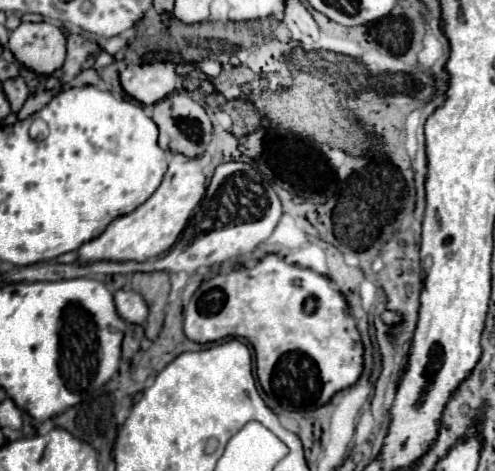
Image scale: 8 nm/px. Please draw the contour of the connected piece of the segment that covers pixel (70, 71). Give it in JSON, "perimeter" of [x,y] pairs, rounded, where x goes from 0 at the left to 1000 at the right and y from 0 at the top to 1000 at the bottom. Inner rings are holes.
{"perimeter":[[[145,66],[133,79],[133,87],[137,87],[137,117],[125,138],[125,163],[133,172],[141,172],[145,163],[154,163],[166,151],[166,138],[182,117],[198,121],[210,104],[186,79],[178,79],[162,66]]]}

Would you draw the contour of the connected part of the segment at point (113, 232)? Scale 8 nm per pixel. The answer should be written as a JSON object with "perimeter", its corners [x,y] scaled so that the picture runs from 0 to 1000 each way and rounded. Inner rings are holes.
{"perimeter":[[[352,329],[339,363],[323,389],[323,397],[311,406],[311,414],[287,431],[267,452],[230,465],[214,490],[186,507],[182,516],[170,516],[158,529],[158,558],[190,558],[190,554],[295,554],[303,546],[315,546],[343,529],[352,512],[360,507],[364,490],[372,486],[384,452],[400,439],[400,431],[412,418],[416,406],[416,376],[408,359],[420,350],[420,329],[400,338],[376,338],[372,329]]]}

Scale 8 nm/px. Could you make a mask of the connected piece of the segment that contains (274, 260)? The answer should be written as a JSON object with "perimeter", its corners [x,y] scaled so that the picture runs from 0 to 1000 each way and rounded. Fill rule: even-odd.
{"perimeter":[[[537,541],[509,571],[436,584],[408,601],[372,660],[372,707],[396,728],[493,715],[517,745],[517,796],[533,834],[586,873],[634,873],[659,860],[683,830],[715,817],[735,779],[735,732],[691,626],[671,614],[655,584],[606,563],[582,563],[558,541]]]}

